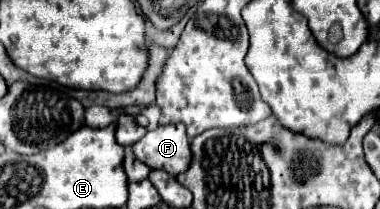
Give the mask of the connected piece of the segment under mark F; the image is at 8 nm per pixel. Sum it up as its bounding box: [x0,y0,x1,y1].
[132,123,190,175]

